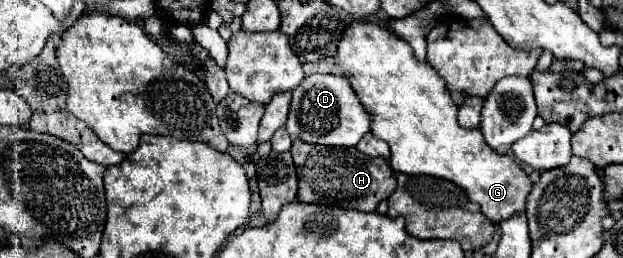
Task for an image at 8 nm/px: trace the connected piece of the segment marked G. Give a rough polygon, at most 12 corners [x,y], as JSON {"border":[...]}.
{"border":[[378,23],[336,63],[390,167],[462,187],[492,223],[532,189],[458,125],[446,81]]}

